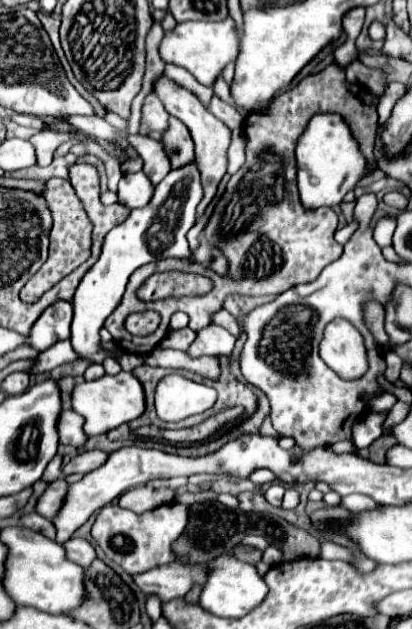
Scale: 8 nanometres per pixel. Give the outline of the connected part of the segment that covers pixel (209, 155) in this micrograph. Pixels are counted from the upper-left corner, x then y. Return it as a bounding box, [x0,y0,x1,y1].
[155,76,231,218]

